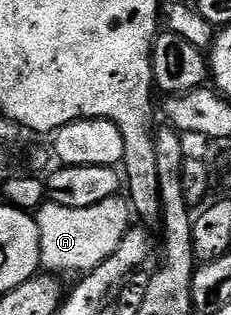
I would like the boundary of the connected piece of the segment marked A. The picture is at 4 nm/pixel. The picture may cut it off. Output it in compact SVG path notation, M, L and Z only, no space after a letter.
M103 201L94 207L62 207L51 203L41 205L34 213L40 236L41 266L52 275L79 274L98 267L106 258L114 255L114 251L118 251L118 243L122 243L122 235L130 228L130 209L121 201Z

